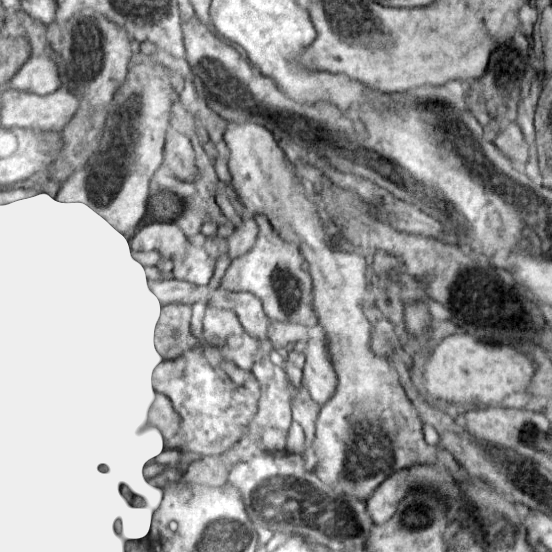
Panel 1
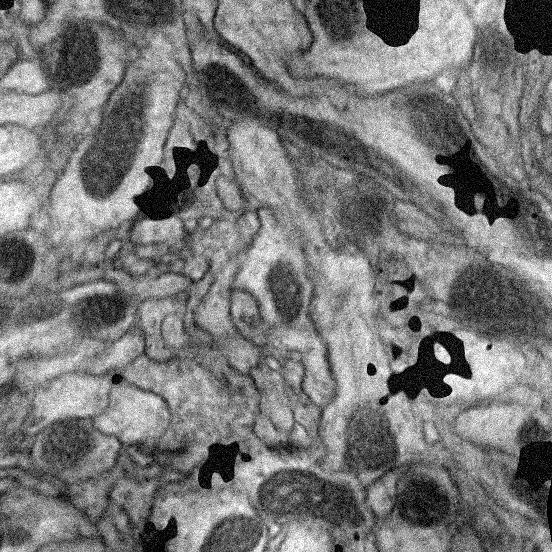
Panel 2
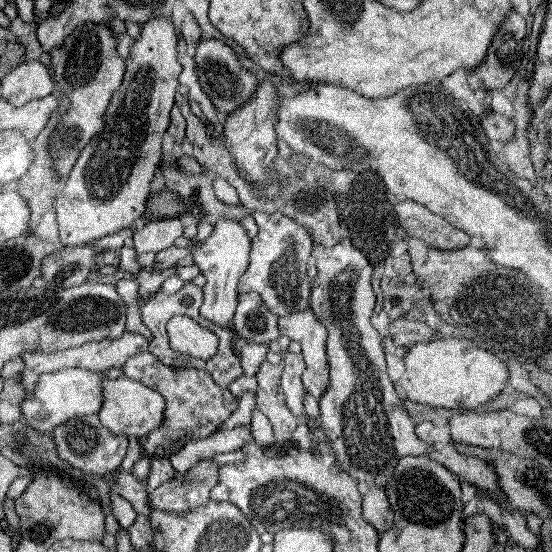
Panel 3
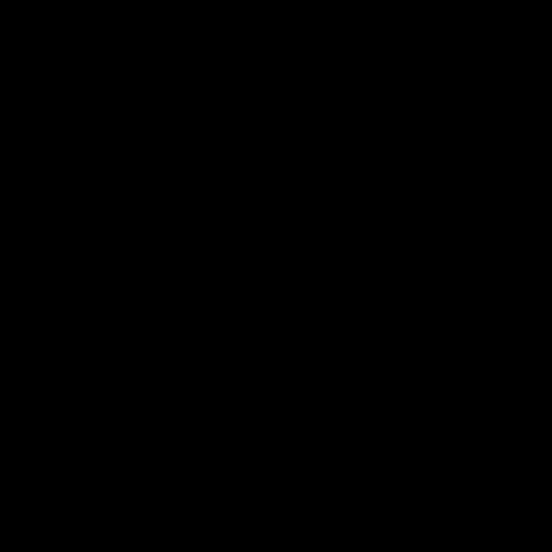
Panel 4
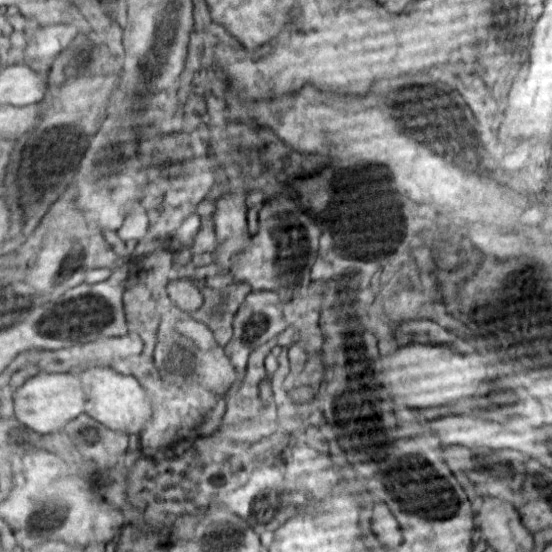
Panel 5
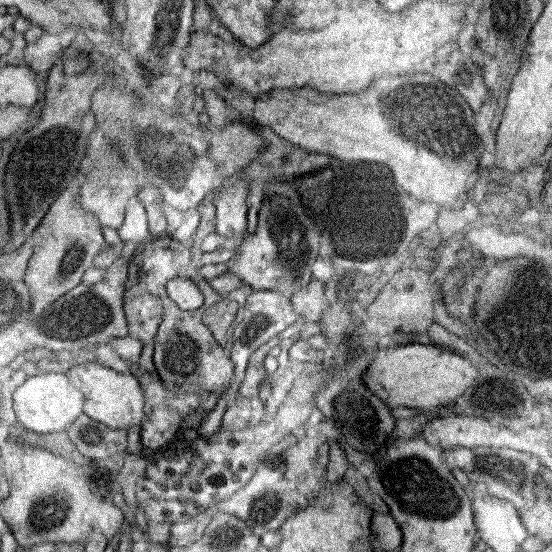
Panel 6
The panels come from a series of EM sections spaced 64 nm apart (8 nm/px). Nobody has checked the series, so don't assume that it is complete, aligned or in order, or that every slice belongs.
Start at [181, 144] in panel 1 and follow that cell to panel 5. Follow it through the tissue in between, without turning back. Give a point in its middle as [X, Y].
[167, 100]

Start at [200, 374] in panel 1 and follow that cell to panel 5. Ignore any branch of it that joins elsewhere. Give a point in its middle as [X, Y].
[176, 412]

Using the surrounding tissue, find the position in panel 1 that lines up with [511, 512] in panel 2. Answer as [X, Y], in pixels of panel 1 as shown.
[515, 504]

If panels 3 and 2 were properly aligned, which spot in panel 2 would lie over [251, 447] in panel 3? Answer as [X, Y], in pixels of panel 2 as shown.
[256, 445]

